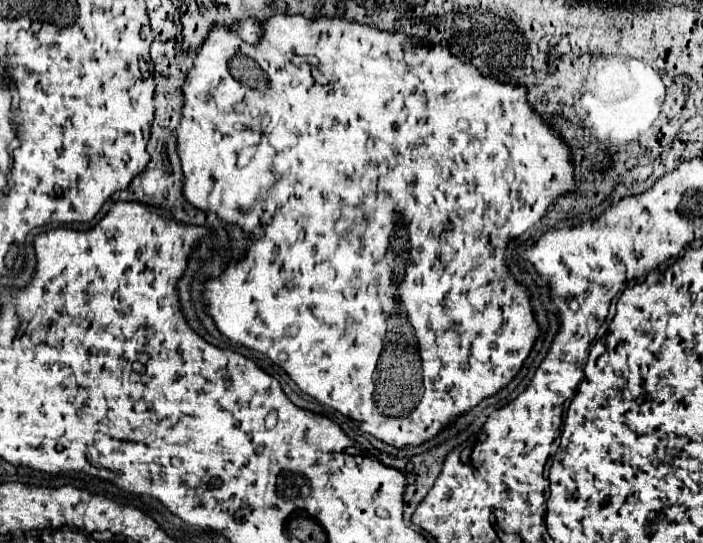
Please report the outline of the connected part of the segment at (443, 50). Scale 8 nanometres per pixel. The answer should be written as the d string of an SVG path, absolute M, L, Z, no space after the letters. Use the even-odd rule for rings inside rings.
M274 14L274 16L270 16L268 20L262 22L262 36L256 44L246 44L244 40L240 40L240 36L236 34L236 28L238 28L238 24L232 24L232 26L214 24L210 28L210 32L204 38L200 50L196 52L194 64L192 64L190 72L186 74L186 80L182 84L184 108L182 108L180 126L176 128L176 152L180 156L182 174L184 174L184 188L182 188L184 198L194 208L198 208L202 212L214 212L226 224L236 224L242 232L248 234L248 238L252 238L252 240L248 240L246 252L244 252L242 258L228 262L226 270L220 276L206 280L206 284L204 284L206 314L212 316L212 320L214 320L214 324L216 324L216 328L220 330L222 336L226 336L232 342L238 342L246 348L252 348L252 350L258 350L258 352L266 354L274 364L280 366L296 382L296 386L304 394L308 394L308 396L316 398L320 404L326 404L326 406L342 412L344 416L360 422L362 432L368 432L374 438L382 440L384 444L390 444L390 446L396 446L396 448L420 446L422 442L432 440L438 432L448 428L460 414L472 410L484 398L494 396L504 386L508 386L510 380L520 372L520 368L526 362L530 350L534 348L534 342L540 336L540 326L538 326L538 322L534 318L534 312L532 312L532 306L530 306L530 292L522 284L518 284L514 280L514 276L510 276L508 264L506 264L506 258L504 258L504 248L508 248L510 240L514 240L516 236L522 236L528 228L532 228L548 212L548 208L552 206L552 202L558 196L576 190L572 154L570 154L566 142L562 140L562 136L556 130L552 130L550 124L538 112L534 112L534 108L528 104L524 86L520 88L518 84L506 84L506 82L482 76L480 72L476 72L474 64L462 62L446 46L426 44L424 40L418 40L418 38L412 38L412 36L406 36L406 34L400 34L400 32L392 34L392 32L386 32L386 30L378 30L374 24L358 24L358 22L350 22L350 20L344 20L344 18L330 18L330 16L304 18L300 14L294 14L294 16ZM242 152L250 152L250 160L246 164L242 164Z

